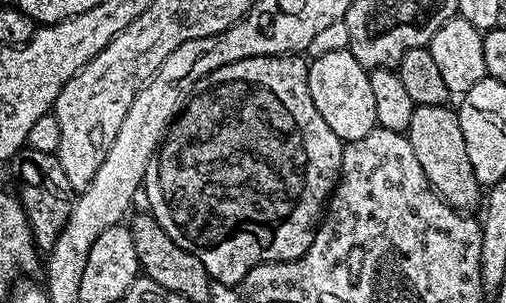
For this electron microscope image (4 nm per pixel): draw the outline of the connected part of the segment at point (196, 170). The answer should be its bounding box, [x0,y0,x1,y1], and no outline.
[143,55,343,287]

